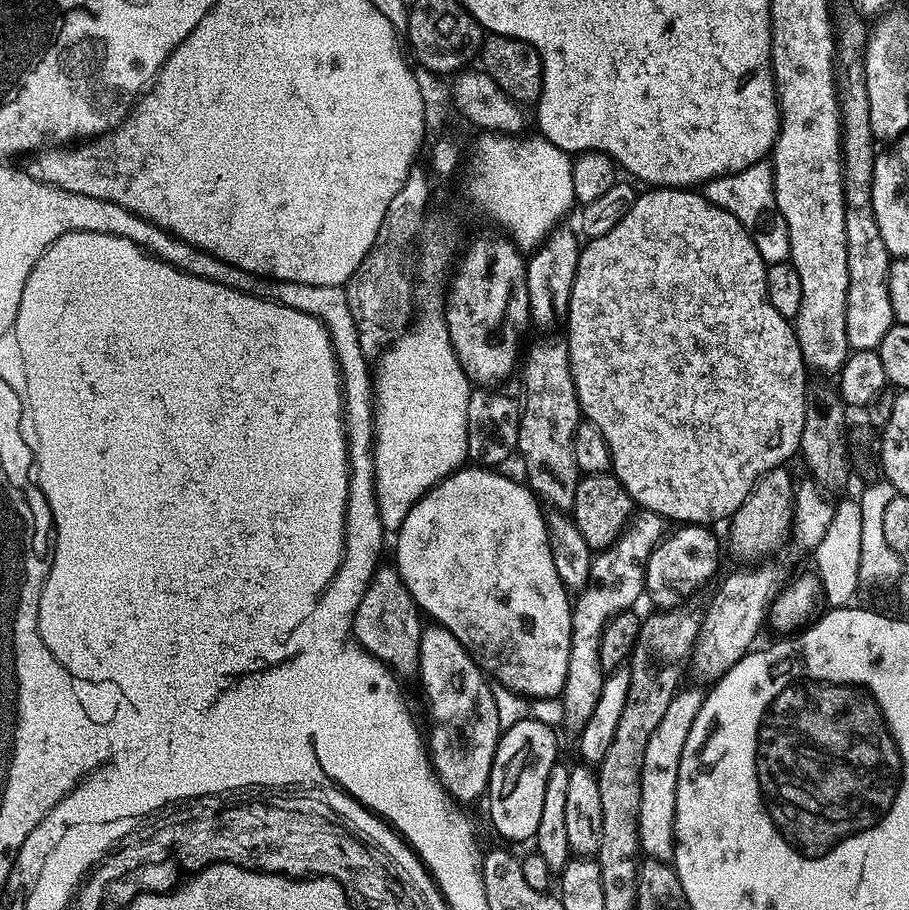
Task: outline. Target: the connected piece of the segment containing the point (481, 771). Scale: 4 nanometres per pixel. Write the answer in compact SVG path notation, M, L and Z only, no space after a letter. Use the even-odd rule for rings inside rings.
M431 627L420 633L418 665L433 720L432 729L426 732L426 751L441 787L452 800L464 805L487 793L496 742L502 731L492 687L472 653L460 645L449 628Z

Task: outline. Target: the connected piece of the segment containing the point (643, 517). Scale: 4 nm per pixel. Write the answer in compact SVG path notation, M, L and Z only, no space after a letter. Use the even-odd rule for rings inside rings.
M640 510L627 521L626 527L617 535L615 543L607 548L597 551L592 557L592 565L589 568L588 582L581 588L572 604L572 633L570 634L570 666L566 670L566 682L562 693L563 727L568 727L572 734L579 734L590 722L590 714L594 712L594 705L598 700L598 694L604 685L605 672L600 669L598 662L598 642L605 624L618 615L619 612L627 612L633 607L639 596L645 595L644 563L648 560L649 553L656 545L660 537L665 533L666 521L656 512Z

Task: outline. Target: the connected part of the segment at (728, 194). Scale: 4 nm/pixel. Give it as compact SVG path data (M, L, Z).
M767 163L752 164L741 172L709 180L703 185L702 194L709 202L717 204L738 220L752 236L754 246L758 248L758 254L762 254L765 264L783 264L789 259L786 222L776 209L776 199L772 190L772 170Z

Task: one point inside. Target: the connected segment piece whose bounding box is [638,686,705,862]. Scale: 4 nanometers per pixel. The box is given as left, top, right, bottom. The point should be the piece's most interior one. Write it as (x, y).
(655, 820)

